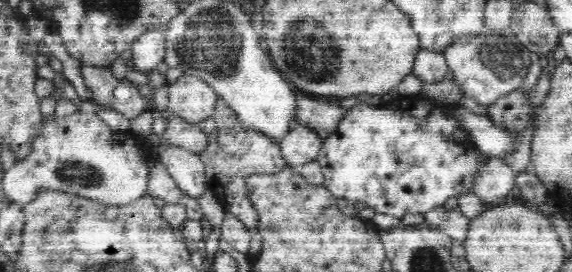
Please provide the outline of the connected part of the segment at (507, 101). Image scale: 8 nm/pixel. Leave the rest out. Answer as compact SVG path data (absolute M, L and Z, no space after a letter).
M520 89L507 93L486 106L488 114L485 116L493 125L510 133L523 131L527 126L530 109L532 109L531 96L532 92L524 95Z

